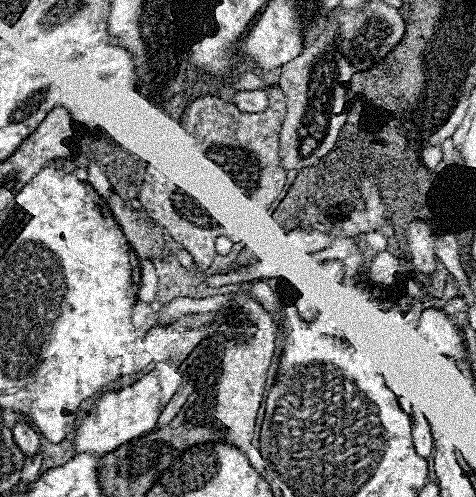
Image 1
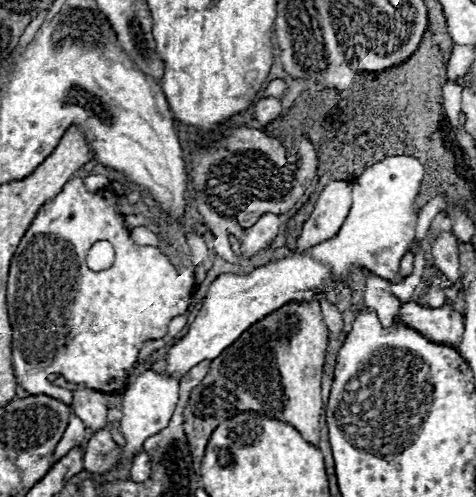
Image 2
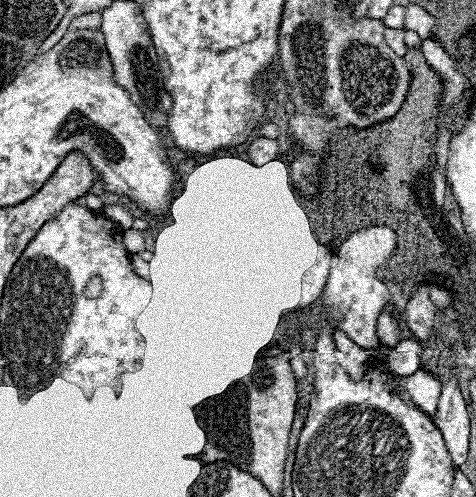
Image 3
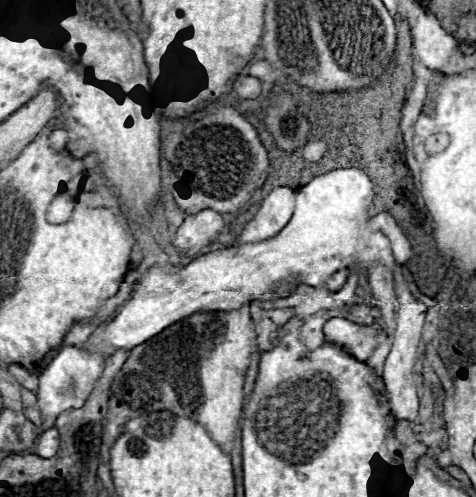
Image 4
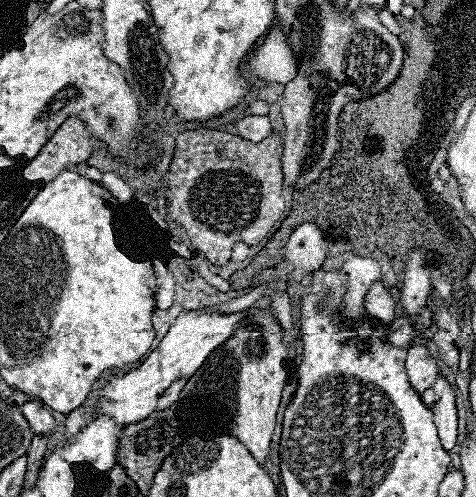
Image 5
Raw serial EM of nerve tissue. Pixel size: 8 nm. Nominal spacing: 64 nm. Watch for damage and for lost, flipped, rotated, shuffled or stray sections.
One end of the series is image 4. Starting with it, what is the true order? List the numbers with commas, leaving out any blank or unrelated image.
4, 2, 3, 5, 1

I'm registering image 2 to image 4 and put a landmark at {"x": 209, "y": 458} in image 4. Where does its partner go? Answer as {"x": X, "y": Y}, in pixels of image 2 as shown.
{"x": 301, "y": 460}

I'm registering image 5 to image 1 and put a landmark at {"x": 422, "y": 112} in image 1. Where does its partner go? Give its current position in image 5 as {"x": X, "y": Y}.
{"x": 418, "y": 136}

